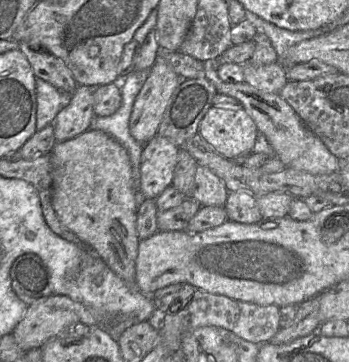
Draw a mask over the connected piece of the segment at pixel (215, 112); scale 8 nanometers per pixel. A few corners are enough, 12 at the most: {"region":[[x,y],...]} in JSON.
{"region":[[211,107],[198,133],[228,160],[259,135],[242,107]]}

